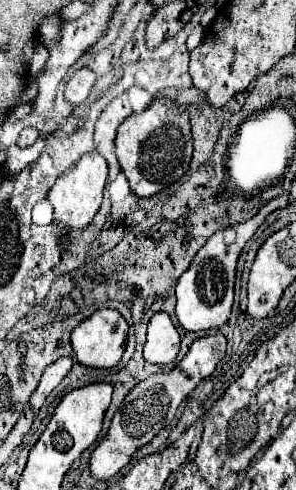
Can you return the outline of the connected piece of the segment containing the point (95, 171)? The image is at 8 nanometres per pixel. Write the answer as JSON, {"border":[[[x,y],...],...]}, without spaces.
{"border":[[[97,151],[83,155],[65,175],[59,177],[59,181],[47,195],[47,201],[53,207],[53,223],[71,229],[85,229],[101,205],[105,181],[107,181],[107,163],[103,155]]]}

